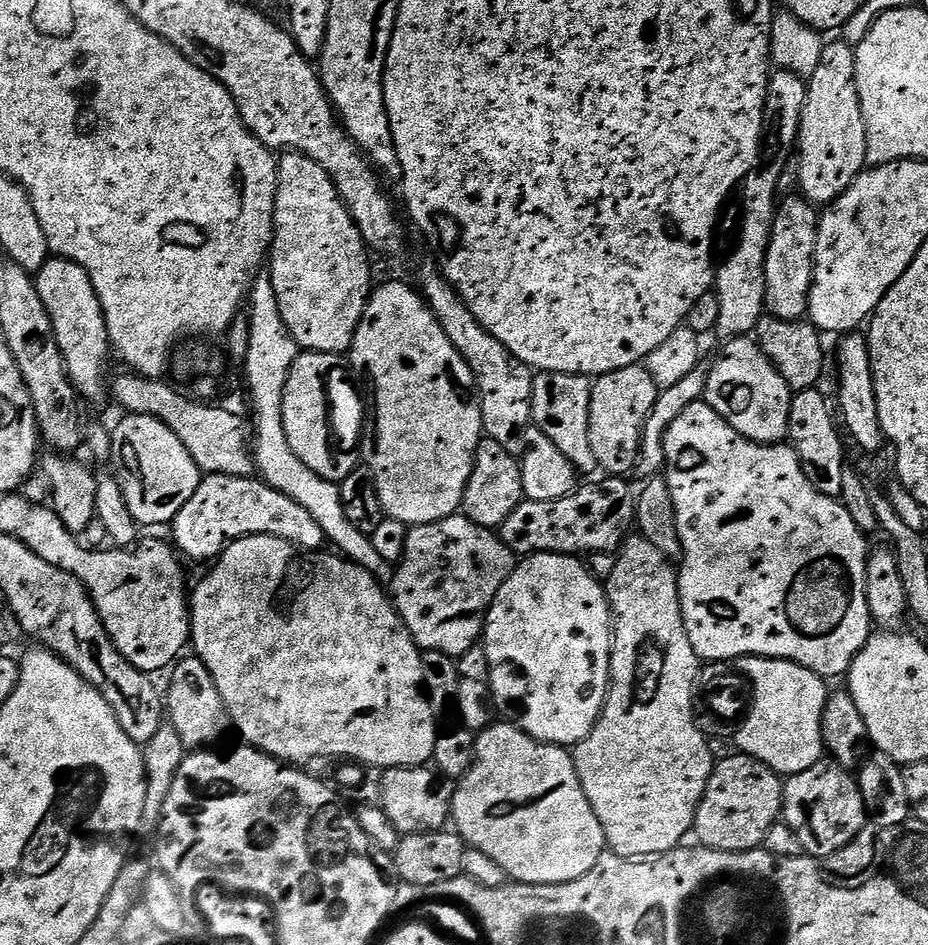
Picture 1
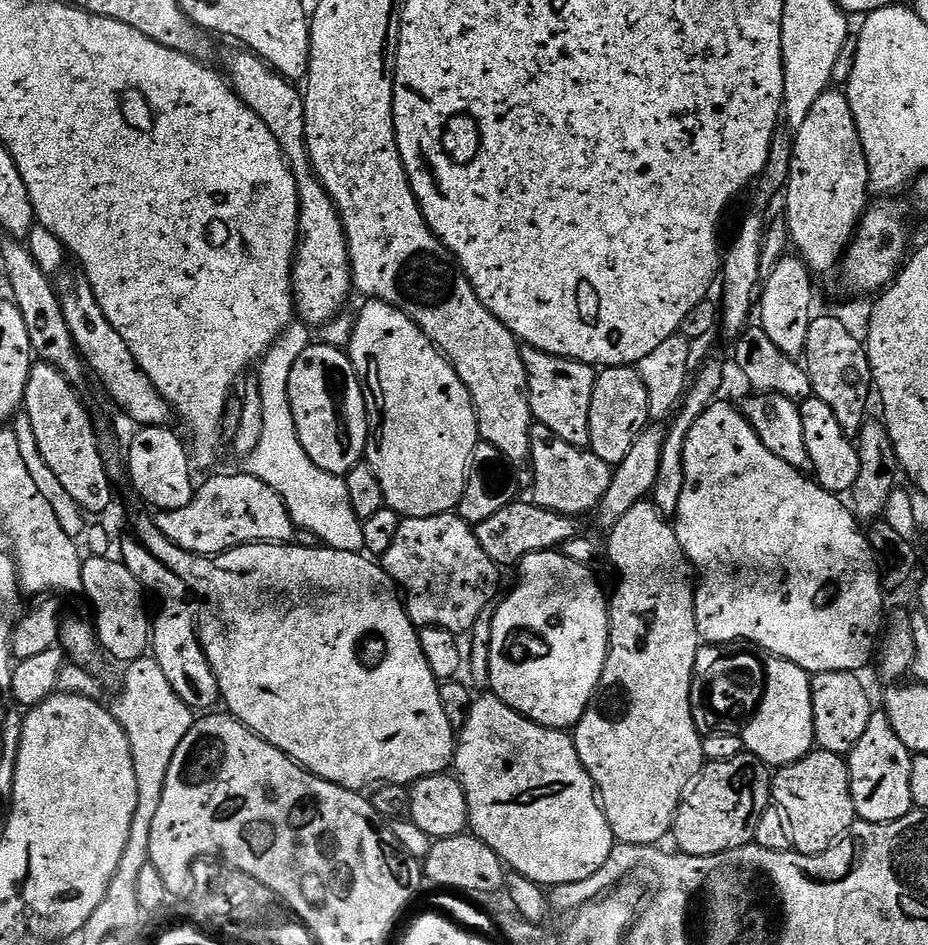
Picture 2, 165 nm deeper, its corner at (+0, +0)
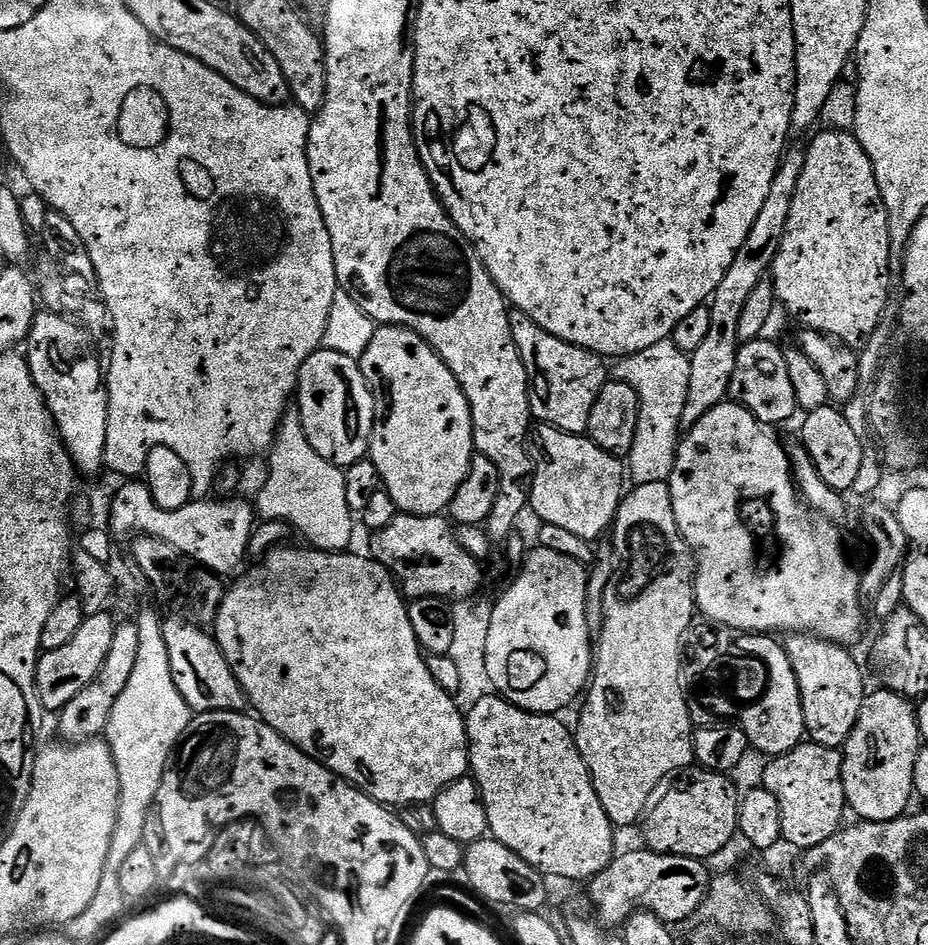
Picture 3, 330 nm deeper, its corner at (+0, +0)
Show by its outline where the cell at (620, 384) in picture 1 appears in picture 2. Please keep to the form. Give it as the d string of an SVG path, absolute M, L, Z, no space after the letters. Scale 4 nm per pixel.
M632 366L603 369L596 377L594 398L590 398L590 451L602 462L617 466L649 424L646 382L642 382L639 371Z

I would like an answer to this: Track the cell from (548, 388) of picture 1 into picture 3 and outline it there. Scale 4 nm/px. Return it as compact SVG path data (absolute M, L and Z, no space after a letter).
M509 311L510 330L518 346L518 354L528 375L528 407L533 421L548 424L563 432L587 433L590 410L602 394L602 386L608 383L610 372L604 369L605 357L574 346L562 338L554 338L542 326L538 326L526 314Z

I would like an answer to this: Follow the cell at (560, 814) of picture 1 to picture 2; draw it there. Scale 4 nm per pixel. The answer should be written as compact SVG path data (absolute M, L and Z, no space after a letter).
M495 694L488 696L477 695L472 701L472 709L466 718L464 727L459 729L456 742L456 754L454 757L454 775L459 780L462 790L466 796L466 806L468 807L468 828L471 835L477 836L515 875L525 876L530 882L541 886L559 886L570 882L582 882L590 878L610 858L610 850L614 846L614 837L610 826L604 817L604 810L600 806L600 801L596 794L596 788L592 784L590 774L582 766L578 758L575 739L567 731L559 728L547 728L541 724L536 724L532 720L527 720L522 714L518 714L506 702L499 700Z

